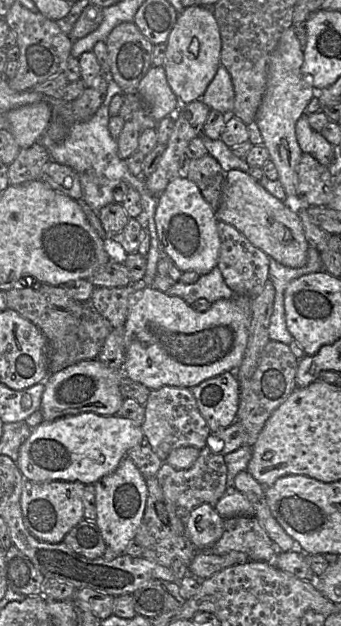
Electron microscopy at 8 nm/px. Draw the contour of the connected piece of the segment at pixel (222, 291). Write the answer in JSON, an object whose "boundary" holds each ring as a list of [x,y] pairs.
{"boundary":[[[217,266],[209,273],[201,275],[195,283],[176,282],[168,292],[164,293],[179,296],[189,305],[192,305],[200,298],[204,298],[213,304],[220,299],[231,299],[235,295],[225,283],[223,275]]]}

